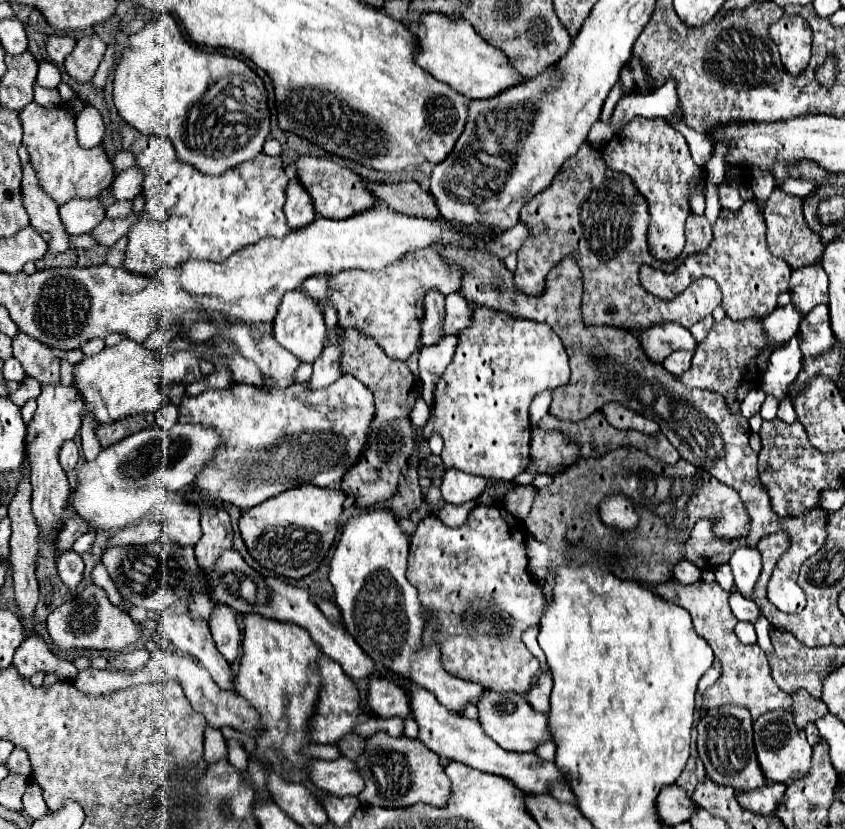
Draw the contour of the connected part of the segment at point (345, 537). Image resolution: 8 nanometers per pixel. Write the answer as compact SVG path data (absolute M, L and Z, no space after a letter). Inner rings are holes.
M372 510L372 512L362 512L360 516L352 518L346 522L340 544L336 546L336 552L330 562L330 576L328 580L334 586L334 602L340 608L342 622L348 630L348 634L354 636L358 646L374 660L380 662L386 670L408 678L410 682L430 690L440 704L444 704L452 712L462 712L462 708L468 702L476 702L476 698L484 692L480 684L460 680L452 674L448 674L442 668L440 662L440 646L430 644L426 646L422 642L424 630L428 620L432 618L432 612L424 608L418 600L416 588L406 580L406 564L408 564L408 538L398 526L396 516L390 510Z

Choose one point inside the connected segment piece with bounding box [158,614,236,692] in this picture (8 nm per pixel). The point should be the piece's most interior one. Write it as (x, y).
(191, 636)

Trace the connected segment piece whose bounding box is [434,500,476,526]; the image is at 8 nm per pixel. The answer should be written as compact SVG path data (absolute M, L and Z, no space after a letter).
M474 500L466 502L462 506L454 506L454 504L444 504L440 510L436 510L434 514L446 524L446 526L460 526L464 524L464 520L468 518L468 512L474 508Z

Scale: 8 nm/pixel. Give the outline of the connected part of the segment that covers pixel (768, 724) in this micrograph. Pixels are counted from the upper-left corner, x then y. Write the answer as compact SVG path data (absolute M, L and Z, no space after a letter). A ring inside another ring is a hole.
M772 710L764 716L760 716L754 722L754 748L756 748L758 764L760 764L760 770L764 772L766 782L790 784L792 780L798 780L798 778L806 776L806 772L810 770L812 748L806 742L804 730L796 728L794 716L790 712Z

